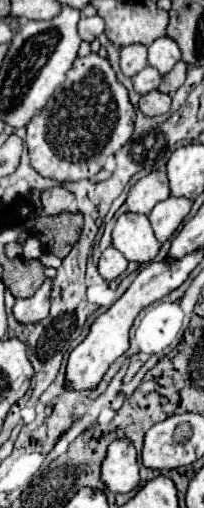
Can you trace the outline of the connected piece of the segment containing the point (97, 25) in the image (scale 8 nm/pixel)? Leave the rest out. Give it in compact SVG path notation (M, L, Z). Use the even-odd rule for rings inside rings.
M82 16L78 24L78 32L84 42L92 42L104 32L104 20L100 20L100 16L92 16L92 18Z

